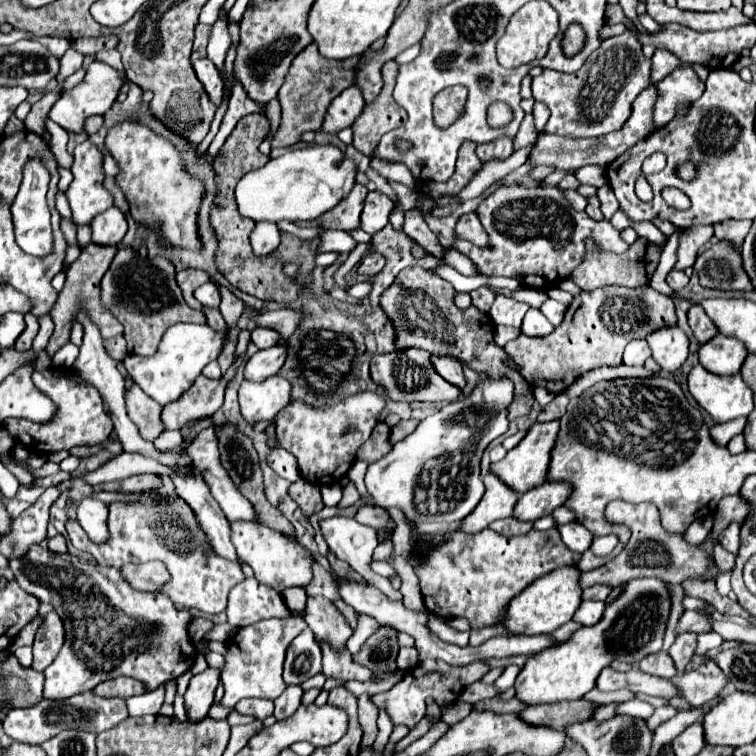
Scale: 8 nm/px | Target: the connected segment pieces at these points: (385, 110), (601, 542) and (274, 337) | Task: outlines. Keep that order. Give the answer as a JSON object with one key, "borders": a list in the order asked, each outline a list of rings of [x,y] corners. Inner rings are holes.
{"borders":[[[[395,59],[387,61],[381,69],[383,89],[373,103],[367,103],[363,113],[357,117],[353,129],[353,147],[367,157],[373,157],[381,137],[405,123],[407,113],[395,103],[393,87],[399,73],[399,65]]],[[[615,535],[595,537],[595,539],[593,539],[593,545],[591,545],[591,551],[593,551],[595,555],[609,555],[609,553],[615,549],[617,543],[619,543],[619,539],[617,539]]],[[[255,327],[253,333],[251,333],[251,341],[259,347],[259,349],[269,349],[273,345],[277,345],[279,341],[279,333],[273,331],[273,329],[267,329],[267,327]]]]}

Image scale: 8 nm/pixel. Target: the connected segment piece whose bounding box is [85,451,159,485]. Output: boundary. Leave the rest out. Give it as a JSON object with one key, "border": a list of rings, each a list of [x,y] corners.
{"border":[[[123,451],[113,461],[109,461],[103,467],[99,467],[97,471],[85,473],[85,481],[91,483],[91,485],[99,485],[99,483],[107,483],[107,481],[139,475],[139,473],[155,473],[155,475],[159,475],[159,467],[151,459],[145,459],[141,455],[131,455],[131,453]]]}

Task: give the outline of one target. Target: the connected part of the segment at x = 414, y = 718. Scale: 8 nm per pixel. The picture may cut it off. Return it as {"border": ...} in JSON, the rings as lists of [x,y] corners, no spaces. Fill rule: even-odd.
{"border":[[[421,661],[417,667],[407,671],[409,675],[405,675],[393,689],[379,693],[379,695],[373,695],[371,699],[377,707],[383,707],[389,713],[393,725],[407,725],[409,729],[413,729],[425,717],[427,697],[433,697],[439,707],[455,703],[459,693],[467,685],[481,681],[483,675],[489,673],[489,669],[491,667],[485,661],[475,661],[469,667],[451,667],[451,665],[445,665],[443,661]]]}

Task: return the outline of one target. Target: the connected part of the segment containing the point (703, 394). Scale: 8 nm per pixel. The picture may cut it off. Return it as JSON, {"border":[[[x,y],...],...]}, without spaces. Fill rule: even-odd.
{"border":[[[695,365],[689,373],[689,391],[717,423],[747,417],[753,411],[753,393],[741,373],[721,377],[705,371],[703,365]]]}

